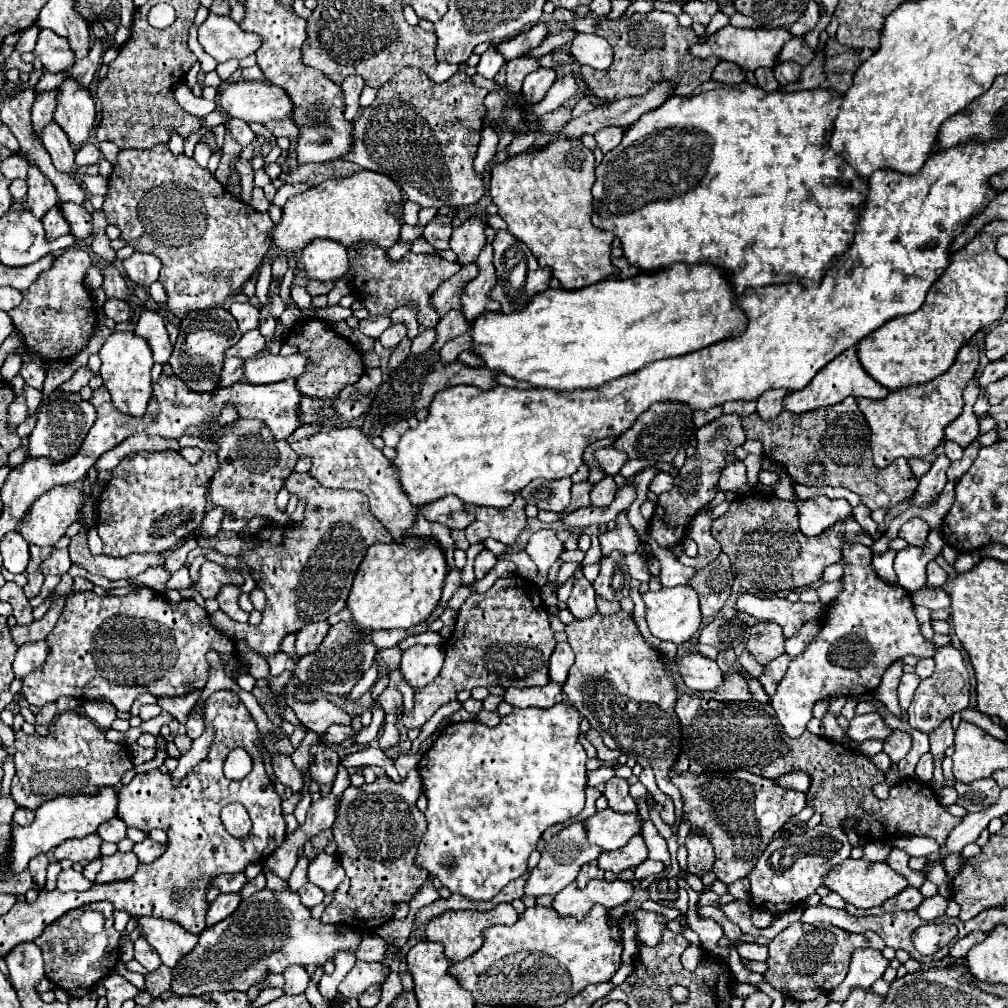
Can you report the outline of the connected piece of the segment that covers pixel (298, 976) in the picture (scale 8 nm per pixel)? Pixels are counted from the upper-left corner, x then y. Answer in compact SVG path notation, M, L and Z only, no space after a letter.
M288 967L288 971L284 971L284 995L300 995L304 993L304 989L308 987L310 975L306 973L304 967Z

